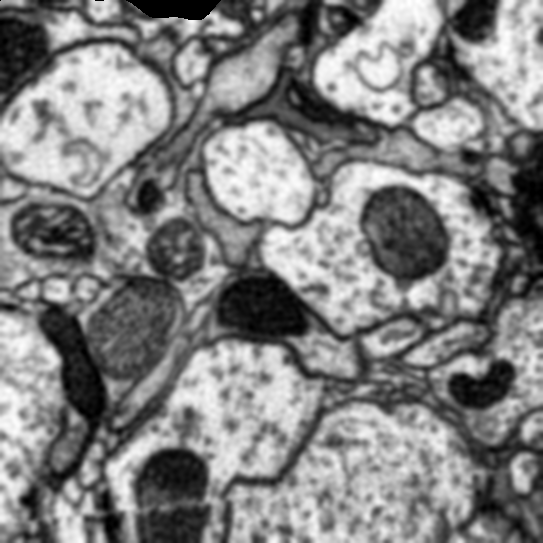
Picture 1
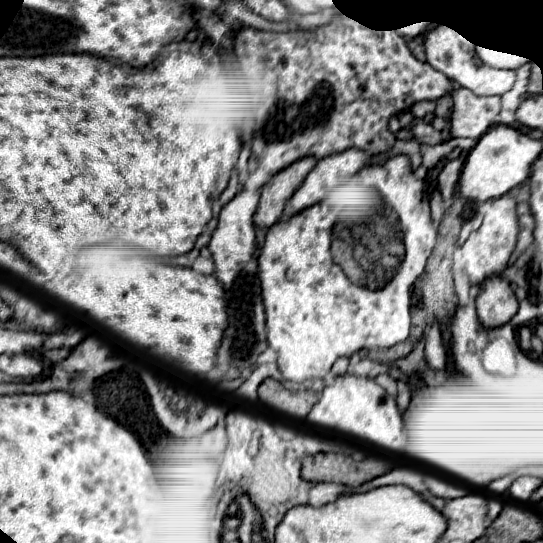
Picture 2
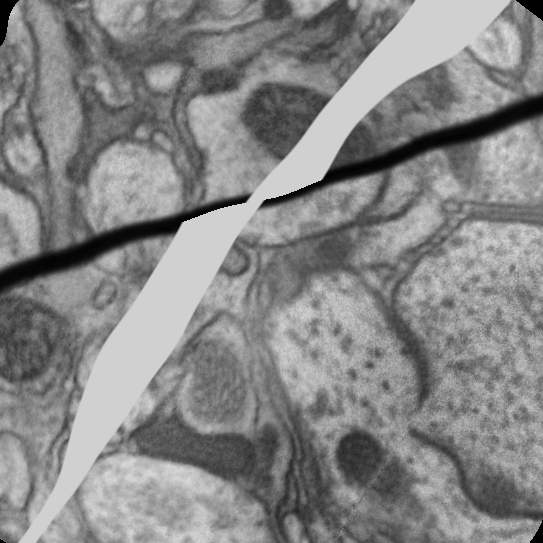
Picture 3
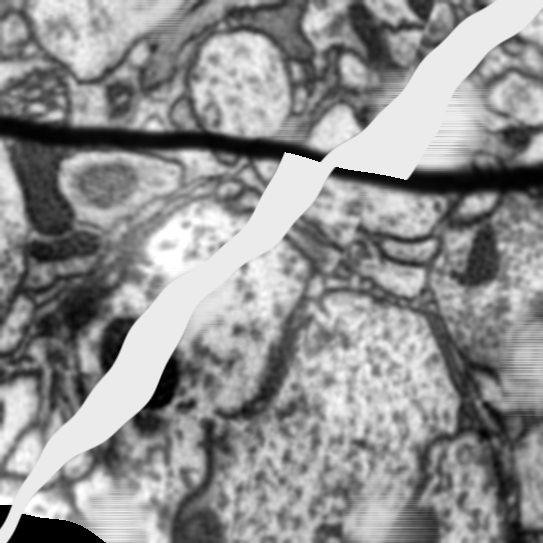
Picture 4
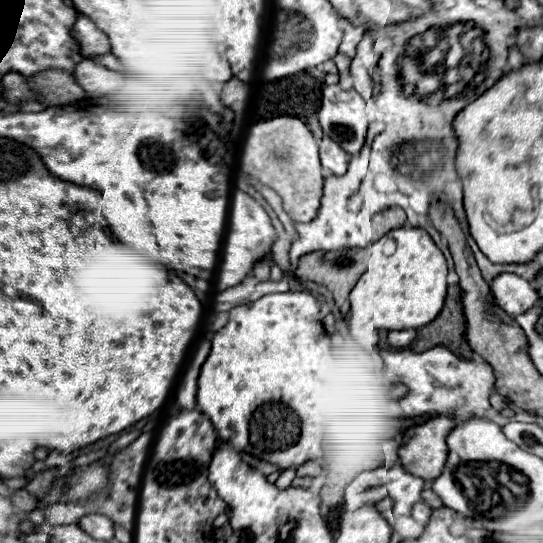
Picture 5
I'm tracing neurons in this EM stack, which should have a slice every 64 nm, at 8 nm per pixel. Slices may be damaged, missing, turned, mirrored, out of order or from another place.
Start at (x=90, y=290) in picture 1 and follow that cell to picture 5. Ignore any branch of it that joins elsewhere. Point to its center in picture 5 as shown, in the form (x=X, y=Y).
(x=333, y=157)

